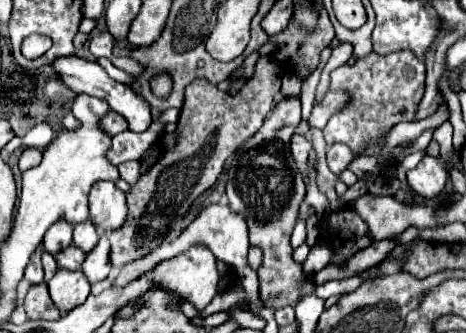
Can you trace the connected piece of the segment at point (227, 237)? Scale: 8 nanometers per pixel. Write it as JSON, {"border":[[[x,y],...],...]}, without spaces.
{"border":[[[212,204],[212,206],[204,208],[204,210],[194,218],[194,222],[192,222],[186,230],[182,230],[182,234],[174,238],[170,244],[164,244],[164,246],[152,250],[152,252],[150,252],[148,256],[144,256],[142,260],[128,262],[128,264],[120,270],[120,274],[116,276],[114,284],[122,284],[122,280],[130,280],[132,276],[140,274],[140,272],[146,270],[146,268],[150,270],[154,264],[158,264],[158,262],[162,262],[162,260],[166,260],[166,258],[172,258],[172,256],[178,254],[178,252],[184,252],[184,248],[190,246],[190,244],[204,244],[204,246],[208,246],[208,248],[212,250],[212,254],[214,254],[218,260],[222,260],[222,262],[226,262],[226,264],[230,264],[230,266],[234,266],[236,272],[238,272],[238,278],[240,278],[240,282],[242,282],[242,288],[246,290],[246,300],[248,300],[250,308],[252,308],[252,310],[264,308],[264,304],[262,304],[262,300],[260,300],[260,292],[258,292],[258,288],[260,288],[258,276],[256,276],[256,272],[254,272],[254,270],[248,266],[248,262],[246,262],[246,256],[248,256],[248,250],[250,250],[246,220],[242,218],[242,214],[236,214],[236,212],[232,212],[228,206],[220,206],[220,204]]]}

